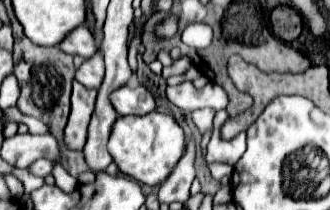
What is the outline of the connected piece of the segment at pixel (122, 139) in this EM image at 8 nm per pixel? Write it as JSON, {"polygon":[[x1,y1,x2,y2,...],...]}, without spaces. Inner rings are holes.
{"polygon":[[149,112,145,116,119,116,111,128,107,150,123,174,147,186,159,186,181,160,185,150,185,136,181,126,169,114]]}

